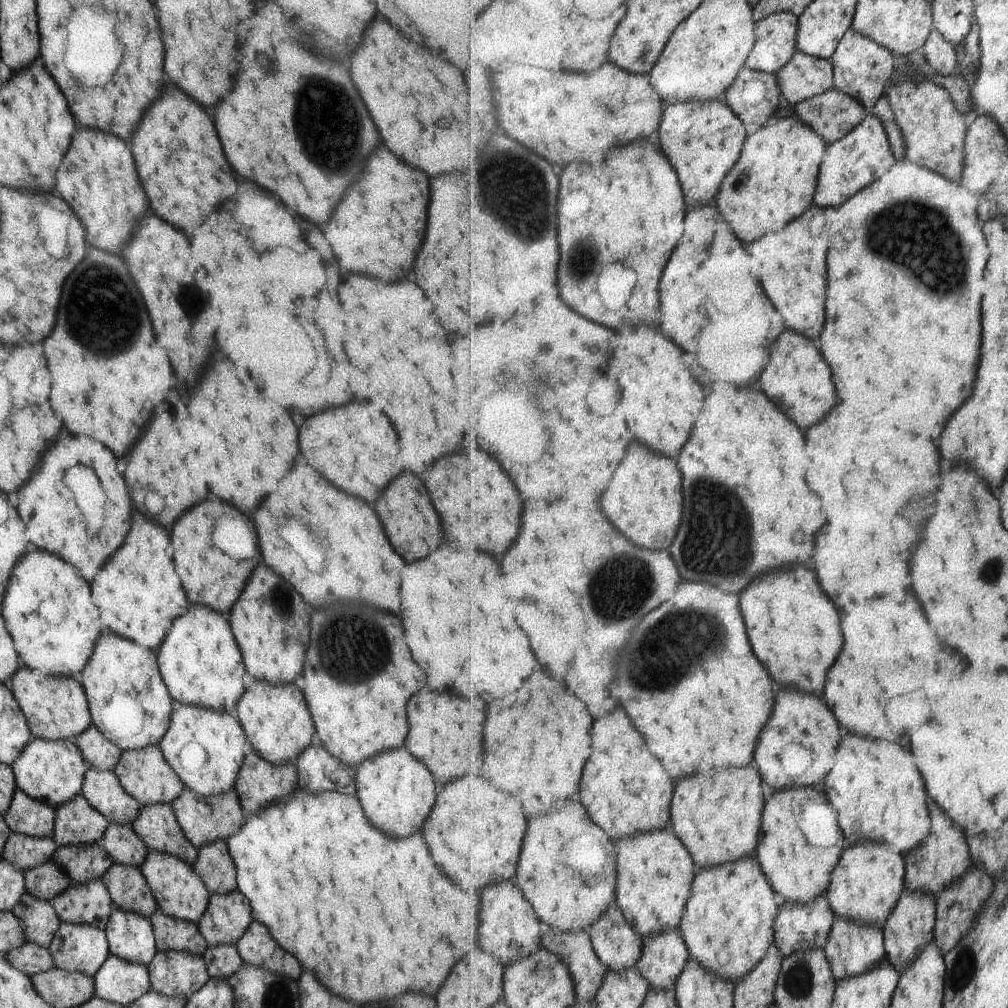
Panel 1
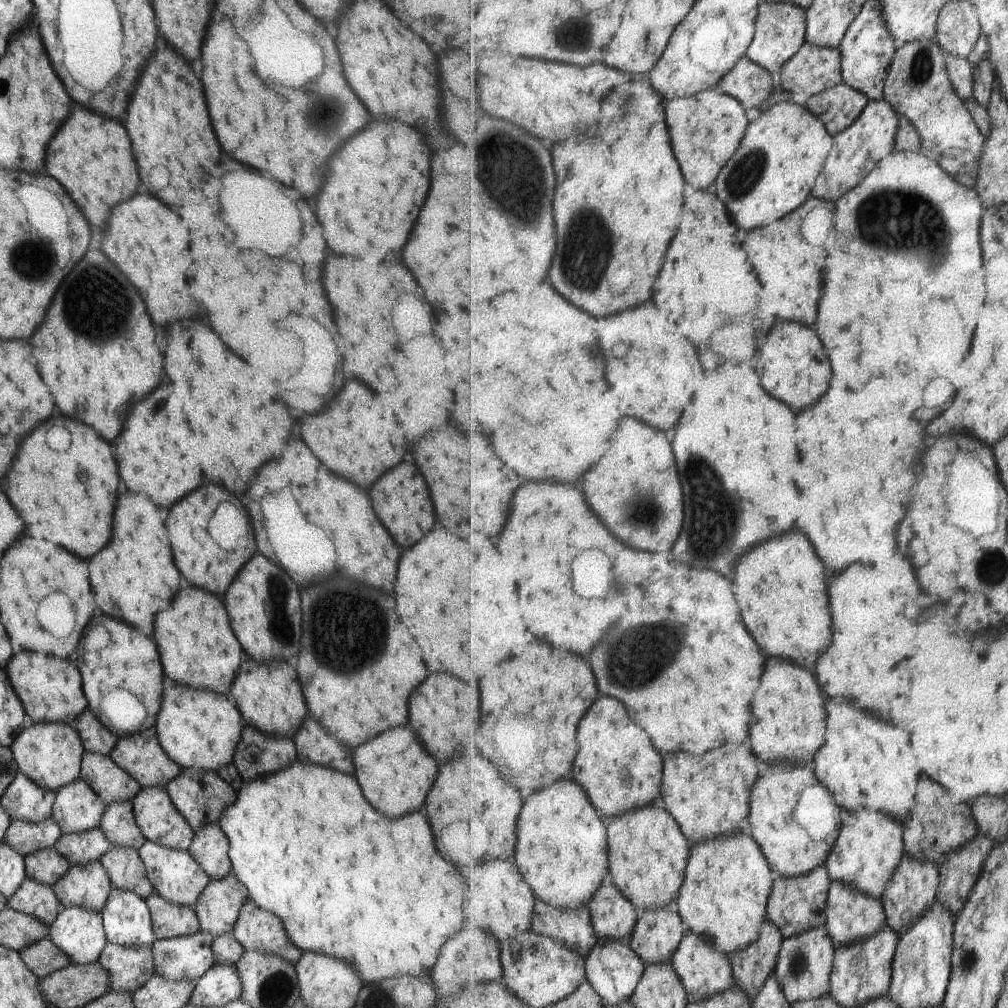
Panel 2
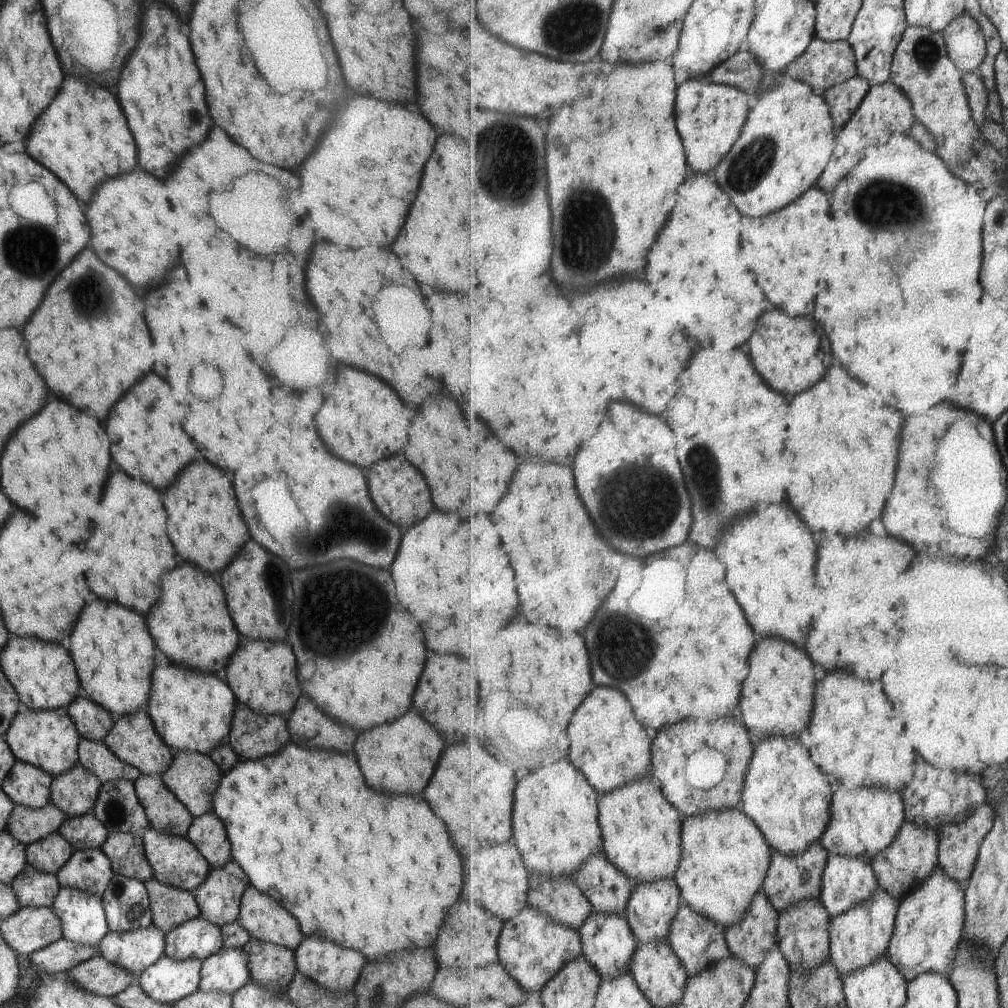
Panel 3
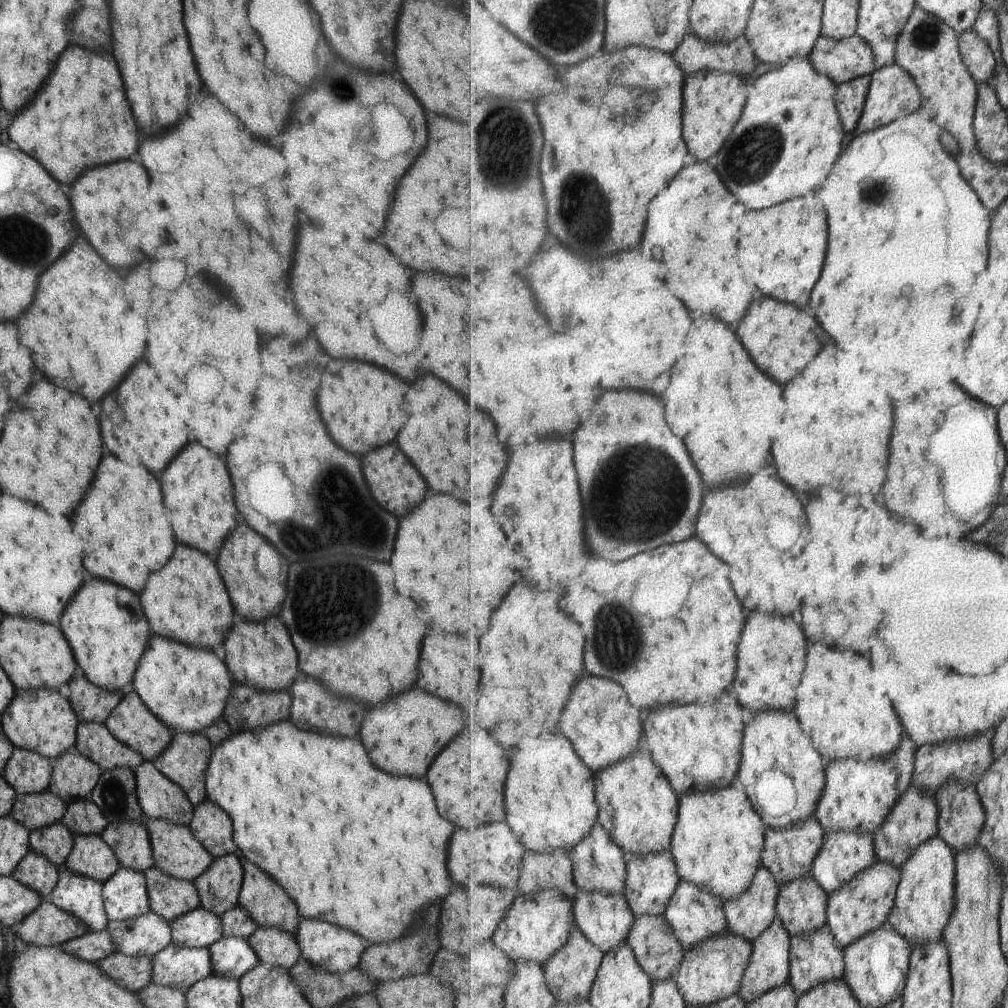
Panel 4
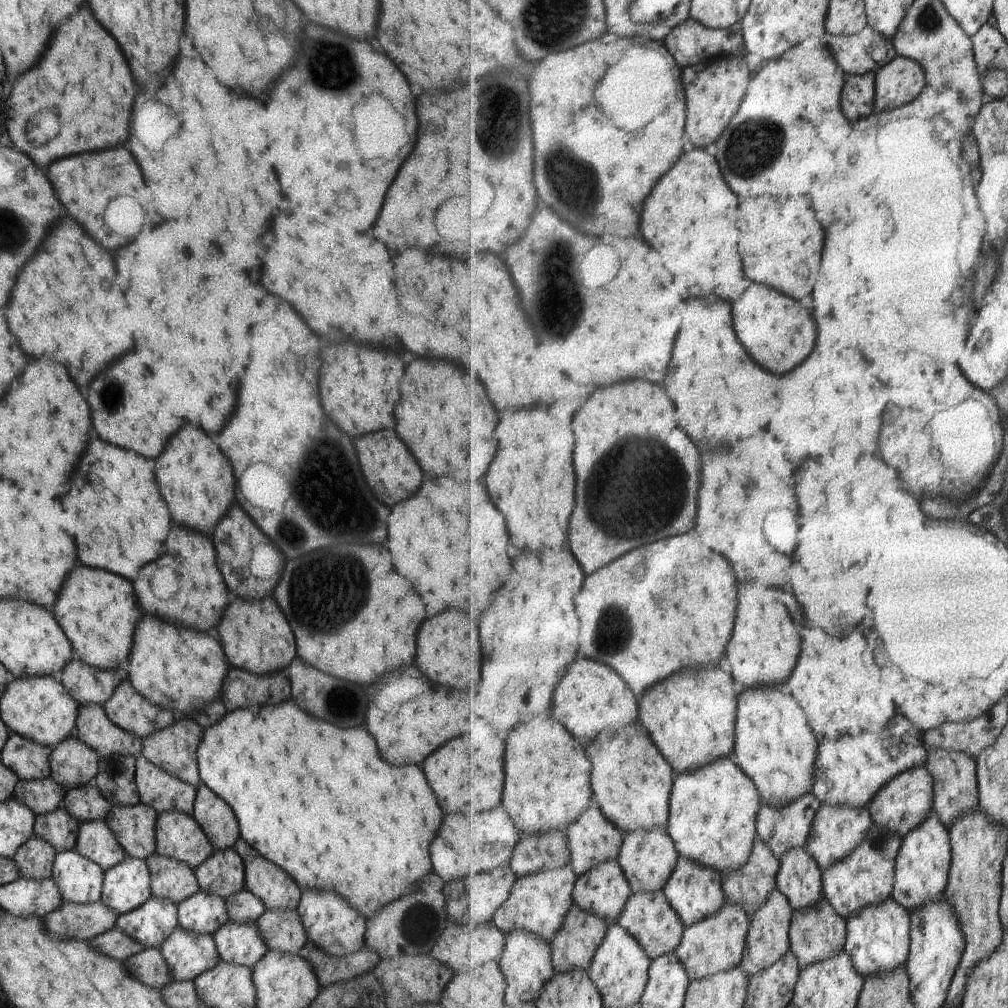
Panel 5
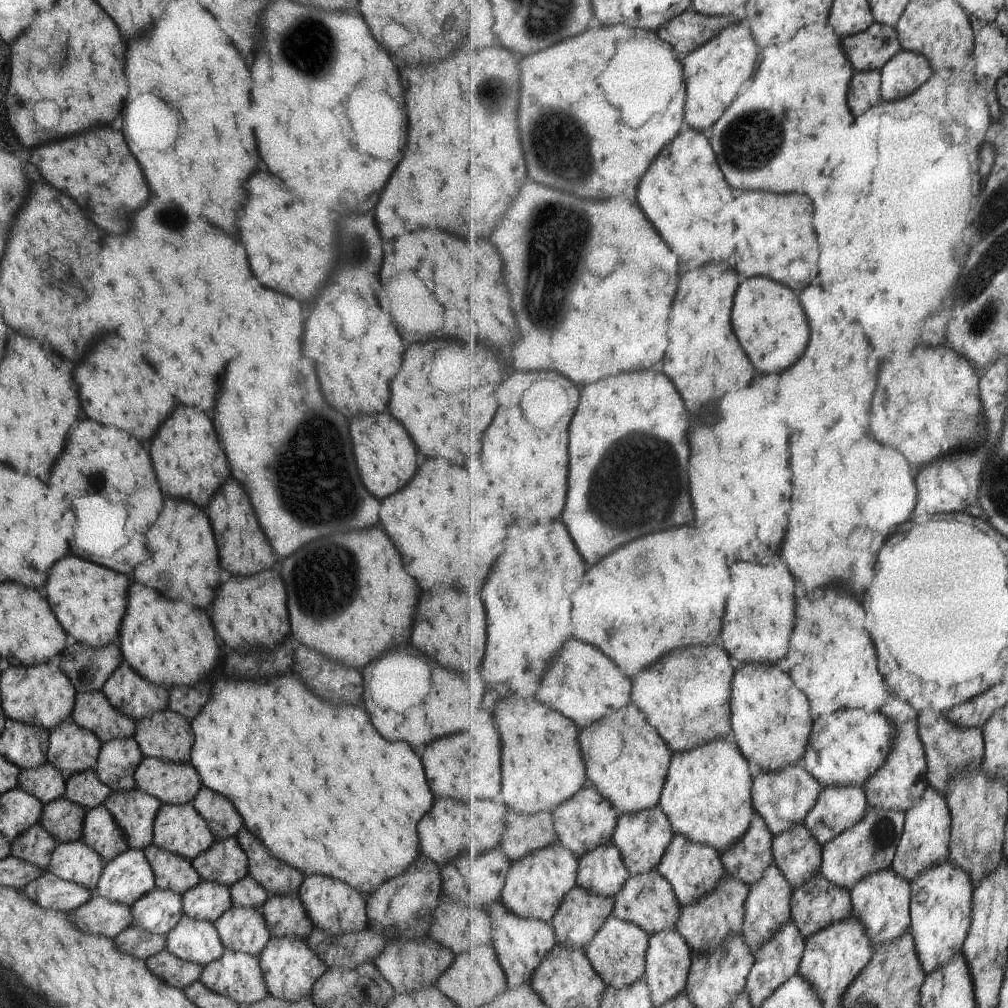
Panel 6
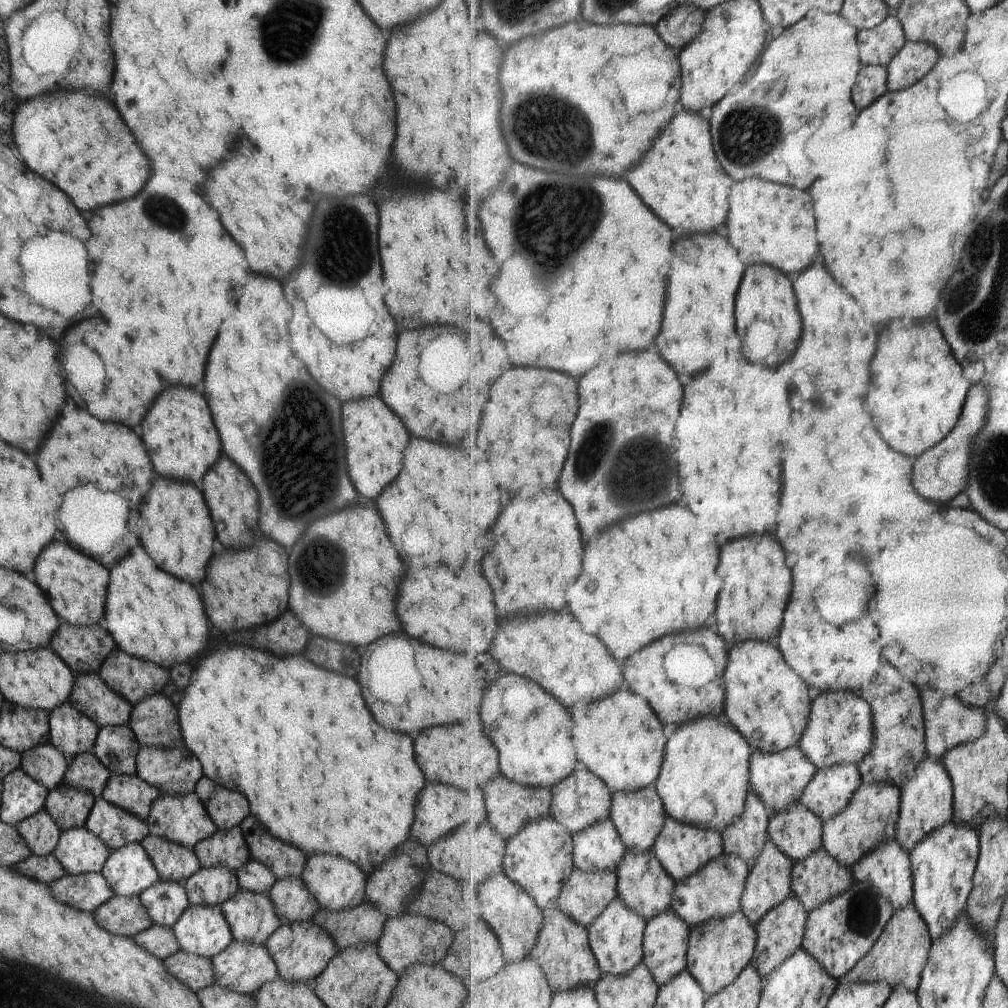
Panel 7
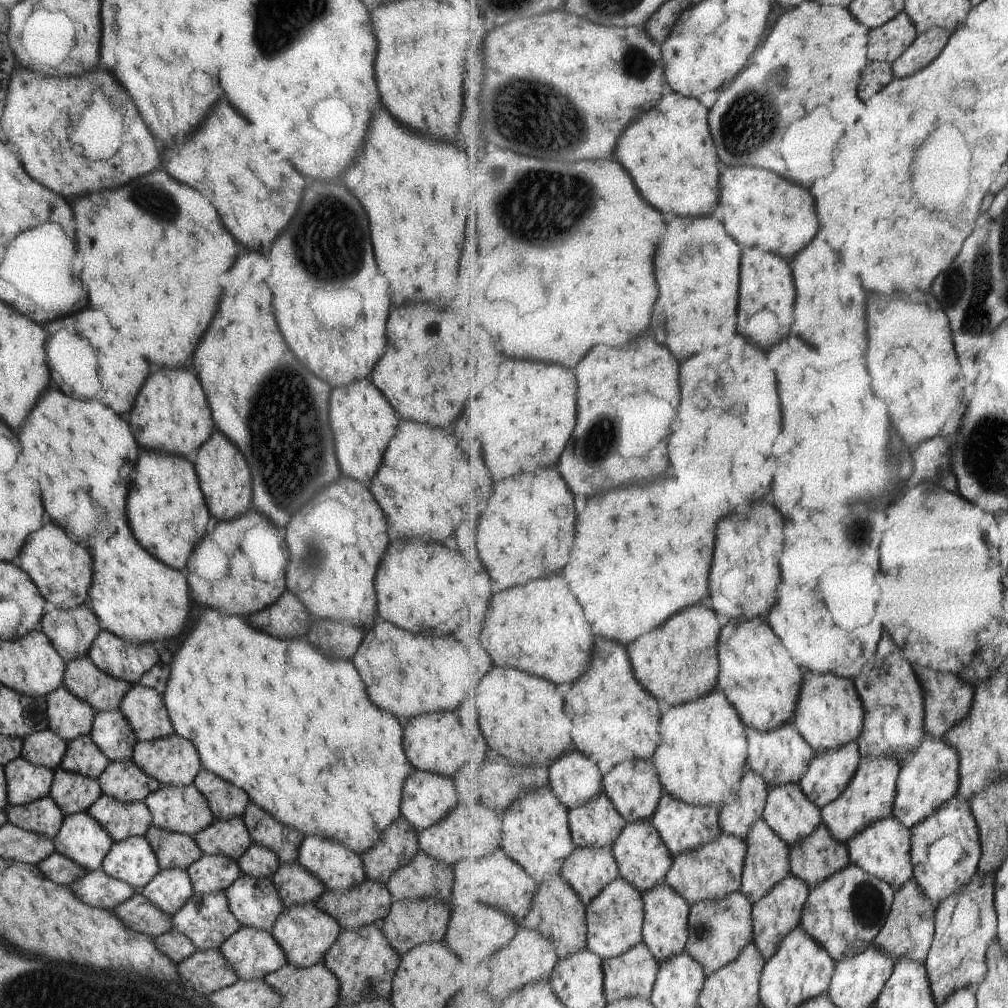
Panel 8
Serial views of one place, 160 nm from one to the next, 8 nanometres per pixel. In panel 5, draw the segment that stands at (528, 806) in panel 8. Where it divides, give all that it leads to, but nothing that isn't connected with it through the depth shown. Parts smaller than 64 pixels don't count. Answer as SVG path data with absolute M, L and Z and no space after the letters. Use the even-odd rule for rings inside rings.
M569 864L518 878L509 900L493 915L493 922L505 934L528 931L551 943L557 931L564 925L569 909L574 905L574 889L578 877Z

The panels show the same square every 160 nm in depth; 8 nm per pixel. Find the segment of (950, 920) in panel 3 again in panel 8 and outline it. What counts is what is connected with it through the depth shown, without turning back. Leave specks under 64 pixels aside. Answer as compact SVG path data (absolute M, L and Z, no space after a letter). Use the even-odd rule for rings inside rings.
M925 732L921 746L917 746L917 750L913 750L913 754L909 754L901 766L893 817L911 829L936 814L949 800L956 798L960 789L960 762L956 748L945 738L935 738L933 734Z

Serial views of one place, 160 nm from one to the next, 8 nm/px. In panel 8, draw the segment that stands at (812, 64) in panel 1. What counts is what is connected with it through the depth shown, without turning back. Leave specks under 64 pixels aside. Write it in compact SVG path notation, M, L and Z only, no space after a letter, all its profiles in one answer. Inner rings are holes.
M905 12L877 29L871 29L868 45L869 61L895 63L920 36L916 23Z

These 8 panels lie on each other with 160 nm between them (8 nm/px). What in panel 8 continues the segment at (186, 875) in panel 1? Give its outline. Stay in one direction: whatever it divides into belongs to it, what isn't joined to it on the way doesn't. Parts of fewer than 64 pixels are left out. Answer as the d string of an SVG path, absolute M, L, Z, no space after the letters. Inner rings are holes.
M193 784L160 785L142 801L152 818L152 825L193 837L214 817L203 794Z

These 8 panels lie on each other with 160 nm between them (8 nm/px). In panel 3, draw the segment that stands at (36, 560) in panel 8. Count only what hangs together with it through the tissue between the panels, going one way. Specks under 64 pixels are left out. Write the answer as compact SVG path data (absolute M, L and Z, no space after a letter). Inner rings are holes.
M103 600L87 604L69 634L68 653L75 665L81 691L109 714L119 717L145 709L155 648L145 620L139 614Z

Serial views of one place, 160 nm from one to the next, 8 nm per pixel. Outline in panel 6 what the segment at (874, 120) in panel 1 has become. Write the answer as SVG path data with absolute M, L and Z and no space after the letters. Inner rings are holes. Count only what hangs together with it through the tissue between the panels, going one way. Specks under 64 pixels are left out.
M902 49L882 69L882 100L909 97L934 76L929 58L916 51Z

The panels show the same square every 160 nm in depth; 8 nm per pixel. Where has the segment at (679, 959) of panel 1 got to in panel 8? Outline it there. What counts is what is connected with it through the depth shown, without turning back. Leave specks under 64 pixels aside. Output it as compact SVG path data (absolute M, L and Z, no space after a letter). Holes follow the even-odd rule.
M638 759L625 765L613 768L604 776L604 794L612 800L612 804L627 823L637 820L652 820L664 796L664 787L652 759Z

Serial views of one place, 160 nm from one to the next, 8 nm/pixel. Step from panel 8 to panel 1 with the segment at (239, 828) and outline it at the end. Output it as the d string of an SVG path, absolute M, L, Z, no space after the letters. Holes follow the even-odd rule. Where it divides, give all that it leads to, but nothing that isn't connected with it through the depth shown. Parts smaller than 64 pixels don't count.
M239 892L209 893L207 907L196 923L206 944L234 944L252 920L249 900Z

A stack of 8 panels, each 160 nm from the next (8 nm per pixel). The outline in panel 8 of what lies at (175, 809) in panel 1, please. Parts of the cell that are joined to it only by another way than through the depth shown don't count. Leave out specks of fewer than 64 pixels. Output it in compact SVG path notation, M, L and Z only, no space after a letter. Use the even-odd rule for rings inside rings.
M132 684L121 696L117 710L129 722L136 740L152 740L174 734L159 692Z

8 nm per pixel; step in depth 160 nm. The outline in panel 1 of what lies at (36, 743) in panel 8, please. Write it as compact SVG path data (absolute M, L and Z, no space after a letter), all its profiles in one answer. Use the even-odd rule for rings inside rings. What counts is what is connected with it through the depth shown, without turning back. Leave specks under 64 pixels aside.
M11 831L2 849L2 860L18 870L28 870L50 860L56 848L52 836L28 836Z

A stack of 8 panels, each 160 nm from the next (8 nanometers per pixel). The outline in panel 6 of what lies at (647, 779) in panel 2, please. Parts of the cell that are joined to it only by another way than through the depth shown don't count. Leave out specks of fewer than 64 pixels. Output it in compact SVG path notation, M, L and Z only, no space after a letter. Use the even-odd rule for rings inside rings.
M573 637L552 662L541 683L541 702L561 710L567 718L573 718L577 726L586 729L590 724L610 717L613 712L631 704L631 680L625 678L616 662L600 648L575 640Z

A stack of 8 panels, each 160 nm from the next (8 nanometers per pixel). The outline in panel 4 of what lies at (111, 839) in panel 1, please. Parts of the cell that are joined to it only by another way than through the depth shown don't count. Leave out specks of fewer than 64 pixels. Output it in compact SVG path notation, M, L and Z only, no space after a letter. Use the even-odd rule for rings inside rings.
M113 767L101 772L89 799L99 807L108 822L144 818L137 802L134 771L130 768Z

